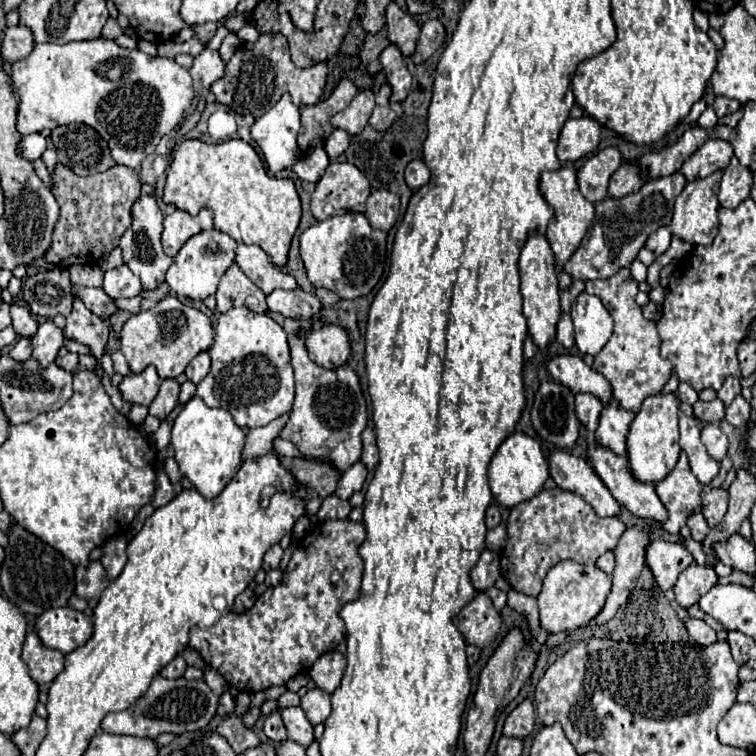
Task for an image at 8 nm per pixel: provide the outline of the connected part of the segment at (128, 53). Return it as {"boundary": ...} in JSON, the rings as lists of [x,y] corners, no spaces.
{"boundary":[[[95,38],[69,44],[37,44],[33,52],[13,64],[13,88],[19,96],[17,130],[27,136],[45,128],[67,126],[73,122],[95,128],[111,148],[111,156],[117,164],[139,168],[145,156],[149,156],[159,140],[169,134],[183,118],[183,112],[191,106],[193,86],[189,70],[179,66],[171,58],[147,56],[139,50],[127,50],[115,44],[115,40]]]}

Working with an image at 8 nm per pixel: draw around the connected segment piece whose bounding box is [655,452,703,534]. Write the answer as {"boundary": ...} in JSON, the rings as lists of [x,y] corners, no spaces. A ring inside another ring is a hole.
{"boundary":[[[681,452],[677,466],[667,474],[667,478],[655,484],[657,496],[669,512],[667,520],[659,524],[663,532],[679,534],[681,526],[685,526],[687,522],[687,516],[701,510],[701,488],[703,486],[689,468],[687,454]]]}

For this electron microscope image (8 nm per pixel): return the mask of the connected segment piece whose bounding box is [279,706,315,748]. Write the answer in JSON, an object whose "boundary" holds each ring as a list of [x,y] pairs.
{"boundary":[[[297,706],[297,708],[285,708],[279,710],[281,718],[285,722],[287,728],[287,736],[291,740],[295,740],[297,744],[301,744],[303,748],[309,748],[309,744],[315,740],[313,738],[313,724],[307,720],[305,712]]]}

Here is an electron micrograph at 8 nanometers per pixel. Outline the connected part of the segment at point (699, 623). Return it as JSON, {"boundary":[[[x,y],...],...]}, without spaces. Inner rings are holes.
{"boundary":[[[689,618],[685,622],[685,628],[689,632],[689,636],[701,644],[701,646],[709,646],[709,644],[715,644],[717,642],[717,634],[711,626],[707,626],[703,620],[697,620],[697,618]]]}

